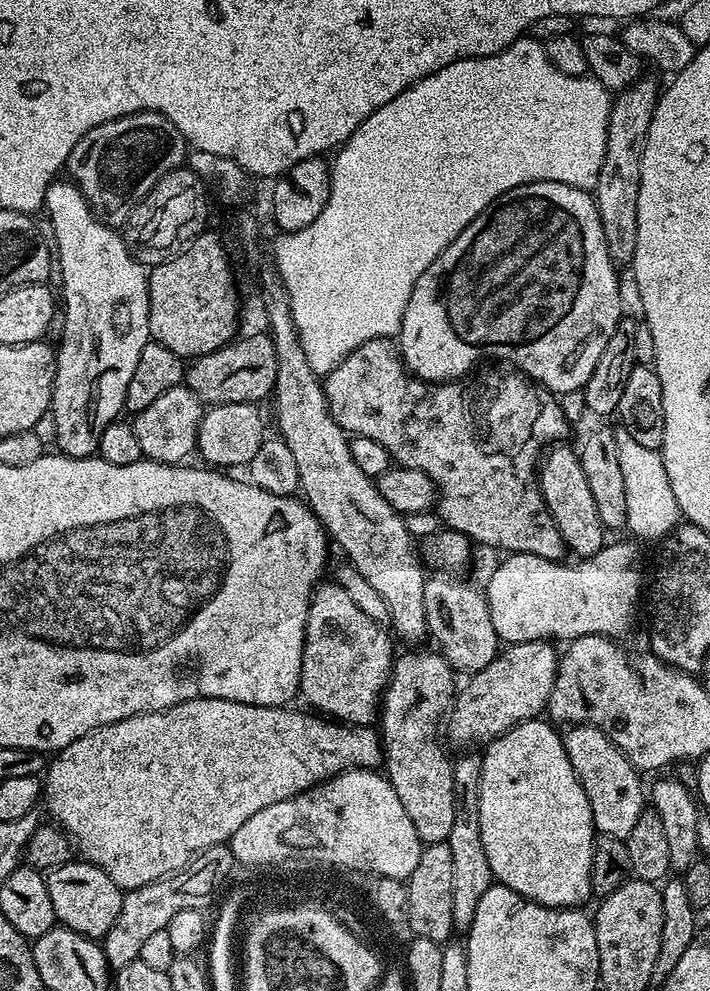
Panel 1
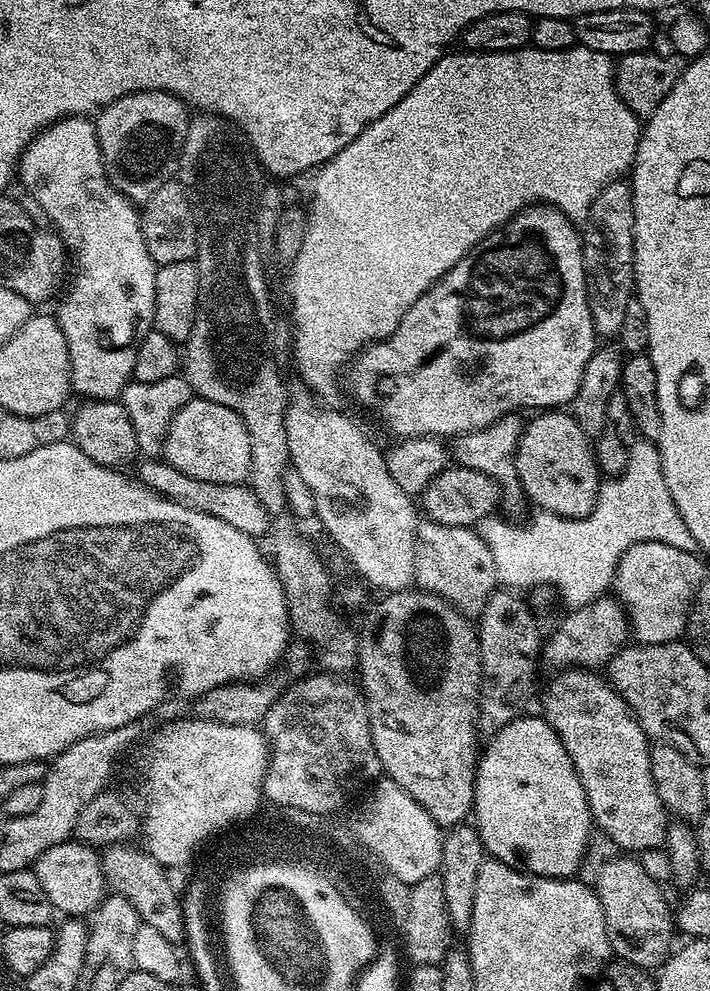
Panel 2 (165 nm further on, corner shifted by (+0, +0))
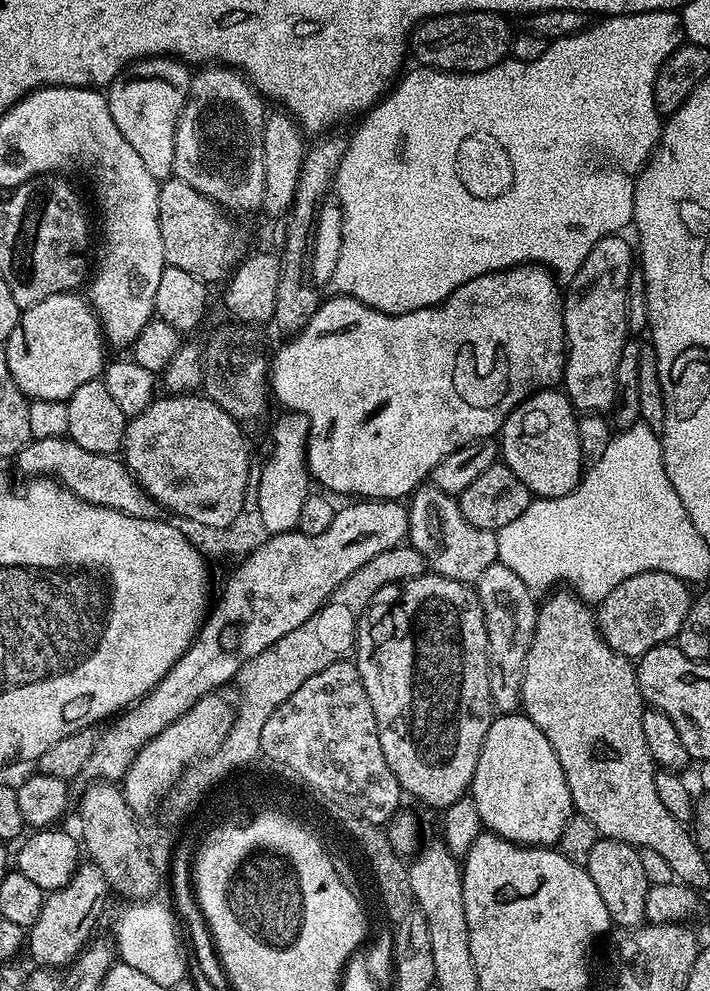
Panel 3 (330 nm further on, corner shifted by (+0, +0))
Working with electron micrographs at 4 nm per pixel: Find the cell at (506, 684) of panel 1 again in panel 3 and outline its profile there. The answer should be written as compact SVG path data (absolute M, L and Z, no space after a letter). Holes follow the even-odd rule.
M643 572L626 578L606 598L595 613L600 635L615 652L629 658L639 658L654 646L675 641L688 613L693 597L688 596L689 585L674 574Z

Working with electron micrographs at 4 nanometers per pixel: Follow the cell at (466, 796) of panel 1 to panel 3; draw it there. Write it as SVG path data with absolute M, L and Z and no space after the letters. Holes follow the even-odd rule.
M499 562L491 564L482 574L482 578L476 581L474 587L484 611L492 706L497 713L512 714L521 707L522 678L526 666L526 654L530 654L536 629L538 600L532 589L526 586L526 582L522 582L522 578L518 578L518 574L510 570L510 566Z

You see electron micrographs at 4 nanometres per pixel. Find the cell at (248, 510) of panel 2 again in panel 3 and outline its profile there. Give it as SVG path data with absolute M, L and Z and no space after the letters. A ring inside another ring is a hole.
M42 438L27 444L18 457L20 468L32 478L55 478L78 498L103 508L113 508L122 514L130 514L130 518L146 518L147 520L165 519L166 509L152 497L136 480L136 475L123 459L115 455L94 454L90 450L82 450L72 440L58 438Z

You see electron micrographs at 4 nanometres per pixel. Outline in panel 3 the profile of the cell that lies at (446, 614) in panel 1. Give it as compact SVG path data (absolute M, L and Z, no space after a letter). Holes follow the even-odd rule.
M421 486L412 493L408 509L407 543L422 554L427 571L434 576L475 585L491 564L497 563L496 532L479 529L463 517L457 497L447 496L435 486Z

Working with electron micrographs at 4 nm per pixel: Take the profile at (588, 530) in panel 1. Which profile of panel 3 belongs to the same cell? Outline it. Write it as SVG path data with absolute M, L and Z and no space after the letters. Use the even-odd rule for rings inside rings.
M560 390L535 392L506 418L498 433L502 463L524 483L536 498L562 498L582 479L582 457L578 438L578 412Z

